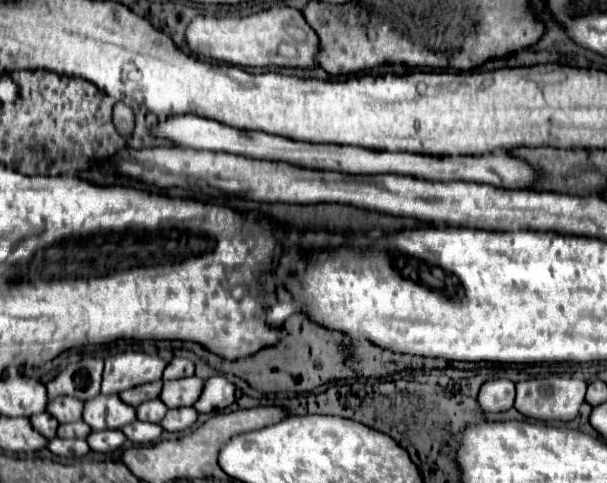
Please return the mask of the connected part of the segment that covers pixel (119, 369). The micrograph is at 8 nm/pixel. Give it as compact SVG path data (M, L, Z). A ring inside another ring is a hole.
M128 351L108 357L102 375L102 395L122 393L130 387L158 381L162 379L164 367L166 363L160 357L148 353Z

